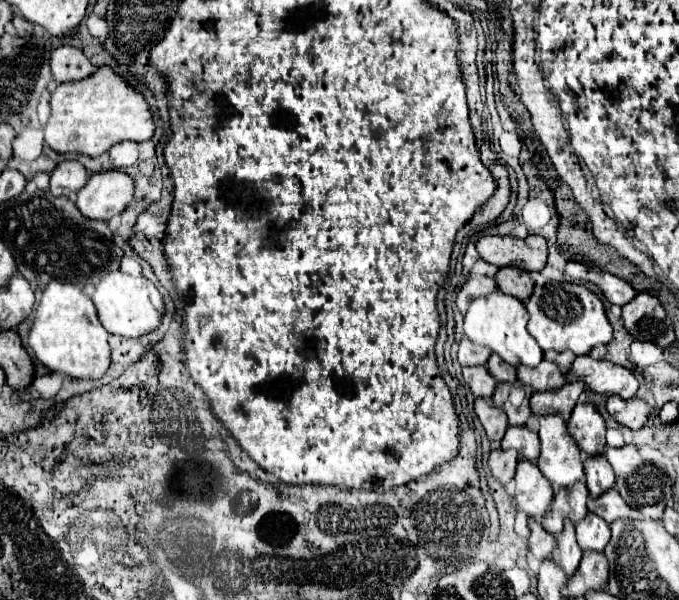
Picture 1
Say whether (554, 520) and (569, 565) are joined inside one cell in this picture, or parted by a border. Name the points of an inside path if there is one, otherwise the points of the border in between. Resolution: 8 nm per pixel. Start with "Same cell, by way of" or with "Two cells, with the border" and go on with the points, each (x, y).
Two cells, with the border (555, 537), (558, 536), (558, 534), (562, 533), (562, 530), (564, 529), (564, 522), (567, 519), (571, 520), (572, 524), (575, 525)

